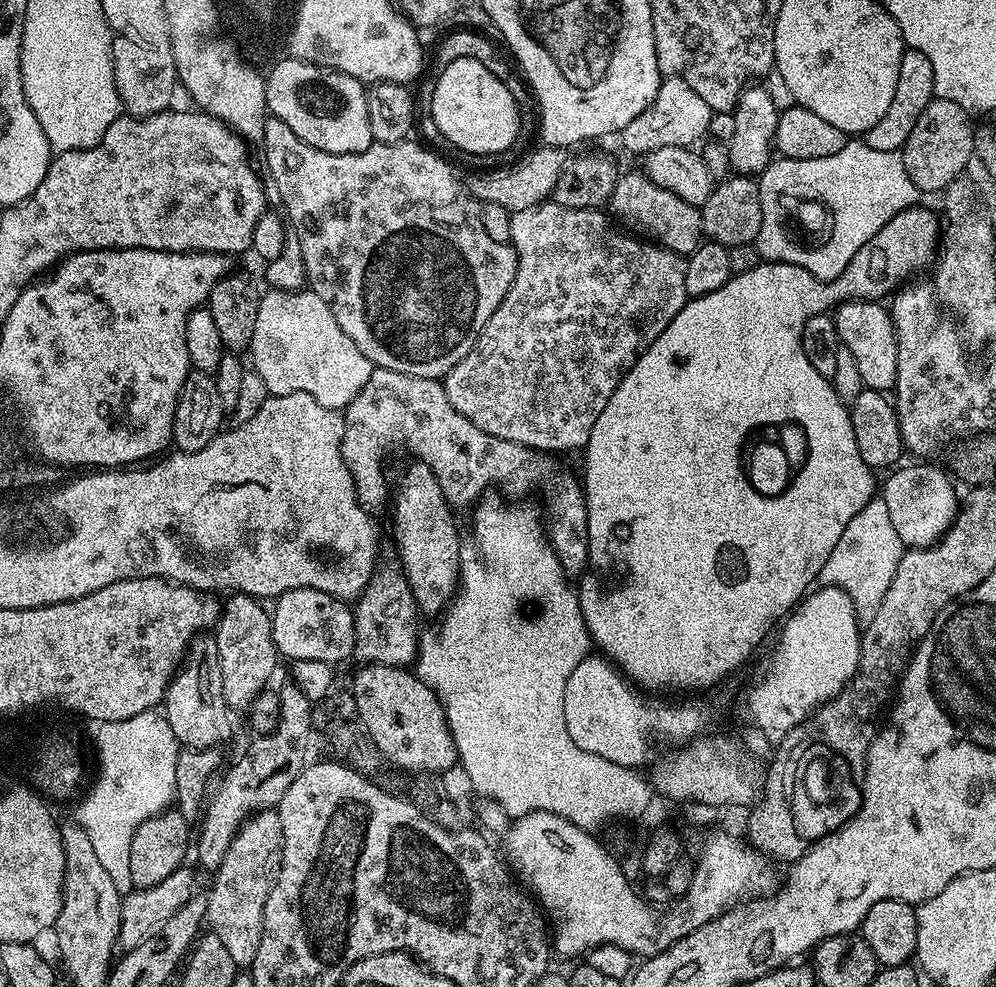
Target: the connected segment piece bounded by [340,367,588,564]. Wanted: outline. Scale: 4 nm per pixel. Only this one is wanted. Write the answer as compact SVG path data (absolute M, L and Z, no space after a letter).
M373 367L370 378L366 378L366 386L362 386L362 390L352 401L349 402L348 407L343 409L342 415L344 417L344 437L342 438L342 458L346 462L346 466L350 470L352 475L352 481L356 487L356 497L360 500L360 505L363 508L369 510L377 510L389 503L390 500L390 480L384 477L384 459L387 458L388 452L392 452L396 447L401 444L408 452L413 452L411 455L422 461L426 466L430 466L430 470L438 478L438 482L442 486L444 496L448 500L449 504L453 506L459 506L459 504L469 504L469 506L475 505L477 501L485 495L484 492L491 484L497 484L502 491L512 495L520 496L526 492L545 492L548 495L548 516L546 512L546 531L548 533L548 543L552 546L558 546L556 554L562 554L560 560L566 560L570 564L580 564L582 558L588 558L588 506L584 499L584 489L581 481L576 480L568 472L563 472L558 465L555 464L555 459L550 458L549 453L537 452L534 448L527 448L521 444L515 444L514 442L506 442L505 440L499 440L494 438L490 434L486 434L482 430L478 430L478 426L474 426L472 422L462 414L458 414L458 410L454 410L454 406L450 406L450 398L446 398L446 390L443 383L439 379L431 380L430 378L422 378L421 376L411 376L410 374L402 374L401 372L395 372L394 370L386 370L385 368Z

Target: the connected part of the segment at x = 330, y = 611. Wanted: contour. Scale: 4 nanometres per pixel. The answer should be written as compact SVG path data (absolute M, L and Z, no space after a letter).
M295 588L286 590L282 595L275 597L271 605L272 637L277 653L281 657L288 656L289 661L309 660L310 662L326 662L327 664L339 665L339 660L351 657L356 651L356 618L353 609L343 600L336 596L326 594L322 590L313 588Z

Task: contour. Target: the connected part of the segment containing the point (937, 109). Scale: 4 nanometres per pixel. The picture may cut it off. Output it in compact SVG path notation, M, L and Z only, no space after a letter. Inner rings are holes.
M933 98L922 114L918 114L918 122L914 122L914 130L910 130L906 138L902 155L906 174L910 174L910 182L918 186L920 193L943 193L944 189L965 175L964 167L974 160L976 128L972 120L973 117L962 110L962 106L939 98Z

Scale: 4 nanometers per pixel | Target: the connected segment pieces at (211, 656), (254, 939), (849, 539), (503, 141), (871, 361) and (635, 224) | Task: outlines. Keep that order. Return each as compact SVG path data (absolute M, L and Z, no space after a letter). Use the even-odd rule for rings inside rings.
M197 635L189 644L182 667L164 691L162 715L170 722L174 738L185 749L215 749L231 738L230 709L222 694L222 662L218 662L218 646L211 635Z
M265 810L248 817L230 842L220 867L215 869L212 889L207 889L207 927L218 934L218 939L226 946L230 958L234 958L237 969L251 969L254 954L258 954L258 942L262 942L264 929L266 898L270 898L276 873L280 871L283 849L279 811Z
M874 498L854 518L850 518L850 526L842 530L842 538L838 538L838 546L830 550L830 558L826 558L826 566L822 566L819 583L837 588L845 592L852 600L857 617L867 622L874 618L878 606L882 606L882 598L886 598L886 590L890 590L890 582L894 582L894 570L898 570L898 562L906 551L906 545L900 535L897 524L890 522L890 510L886 510L883 498Z
M458 58L454 62L443 65L439 69L440 77L436 80L436 85L432 88L432 120L436 123L436 128L453 144L456 148L461 148L464 152L469 152L472 156L488 156L495 157L496 153L504 152L512 146L512 143L520 135L520 108L514 102L514 94L510 94L510 90L506 90L506 86L498 77L490 70L486 70L486 66L482 66L482 62L478 62L474 58Z
M849 298L835 309L834 319L840 335L840 343L844 344L846 350L850 350L851 356L854 357L864 387L882 393L895 389L898 374L898 346L889 309L880 302L865 302Z
M636 171L617 179L614 194L609 200L618 221L629 233L645 241L659 244L661 248L687 257L702 243L704 227L700 225L700 213L694 206L682 202L663 184L650 182L648 176Z

